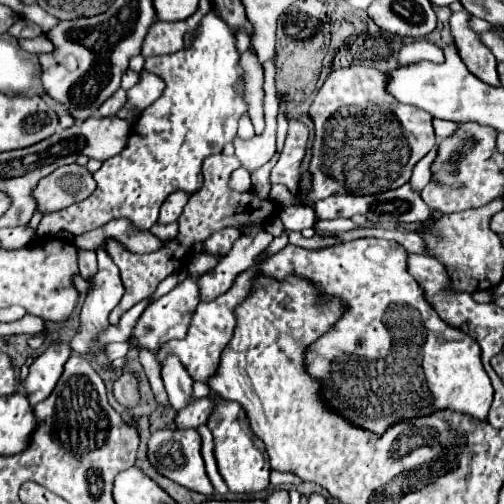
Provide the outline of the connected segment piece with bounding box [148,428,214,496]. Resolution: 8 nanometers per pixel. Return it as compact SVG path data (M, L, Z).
M196 428L176 430L176 436L166 436L162 440L150 440L148 442L148 458L150 458L152 466L160 474L164 474L166 478L178 482L180 486L184 486L188 490L200 492L204 496L212 496L214 494L214 488L212 488L208 476L206 476L200 448L202 448L202 440L200 440L200 434L196 432Z

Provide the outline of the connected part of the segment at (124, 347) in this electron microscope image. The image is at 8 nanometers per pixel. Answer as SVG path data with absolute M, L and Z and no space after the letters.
M122 342L122 344L110 344L106 348L106 354L110 360L116 360L116 358L124 358L130 350L130 342Z

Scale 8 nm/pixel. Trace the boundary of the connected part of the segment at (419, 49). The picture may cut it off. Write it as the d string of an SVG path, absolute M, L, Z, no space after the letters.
M418 40L418 42L404 44L400 54L398 54L398 60L400 60L400 66L402 64L414 64L414 62L420 62L420 60L440 64L440 62L444 62L444 52L438 46L434 46L426 40Z

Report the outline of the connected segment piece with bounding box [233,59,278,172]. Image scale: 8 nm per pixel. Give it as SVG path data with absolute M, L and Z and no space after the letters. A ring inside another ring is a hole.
M272 59L263 64L264 68L264 134L255 135L248 141L235 137L233 145L235 156L242 162L248 172L264 166L276 152L276 131L278 100L276 100L275 74L276 66Z

